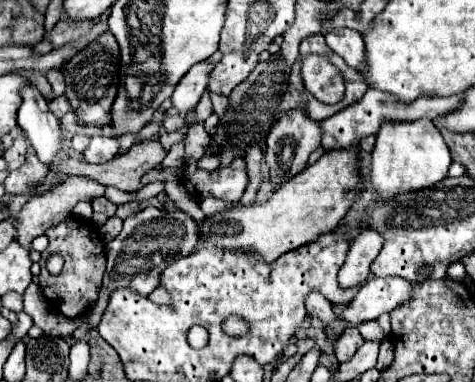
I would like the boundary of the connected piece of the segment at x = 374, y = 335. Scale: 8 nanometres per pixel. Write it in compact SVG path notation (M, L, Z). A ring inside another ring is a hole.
M366 321L366 323L362 323L358 327L358 331L364 337L364 341L378 341L378 343L382 343L386 339L386 335L384 335L382 327L378 325L378 321Z

